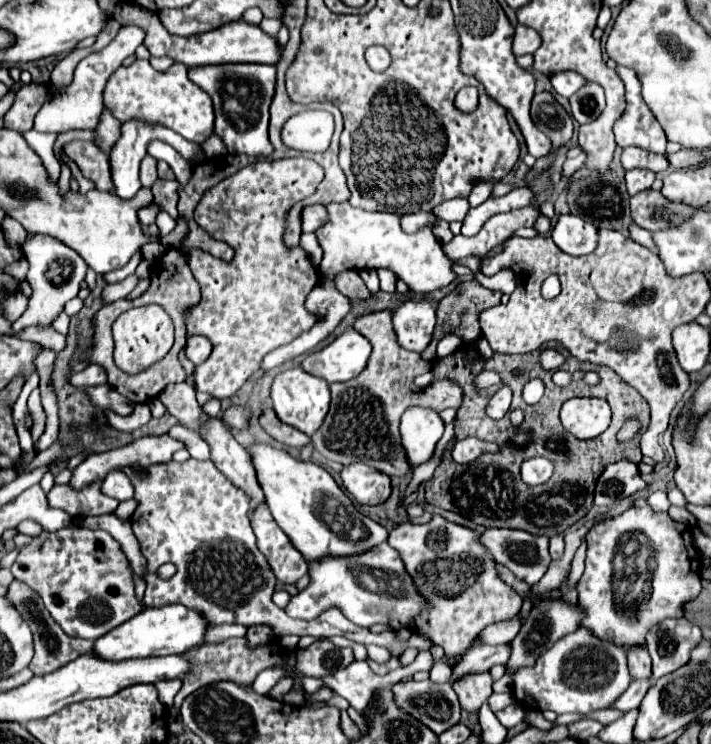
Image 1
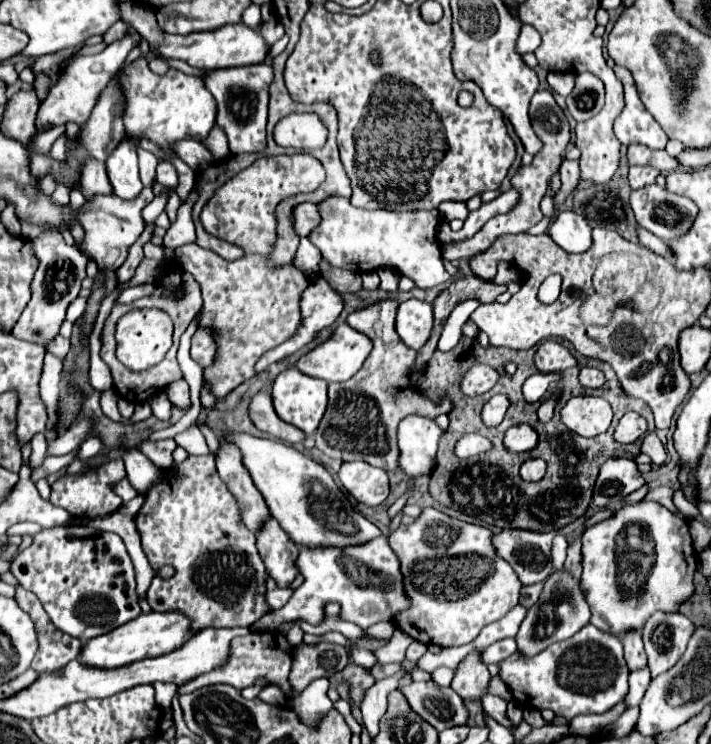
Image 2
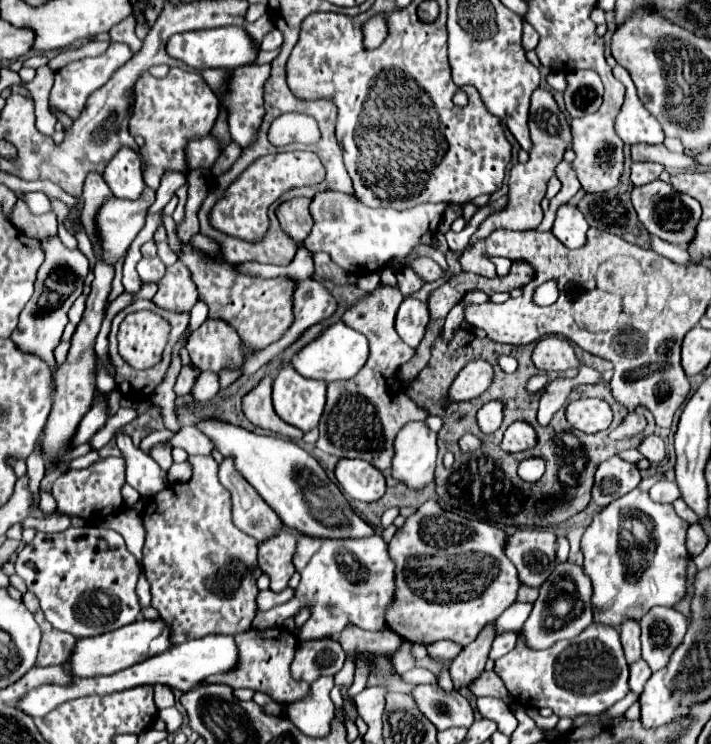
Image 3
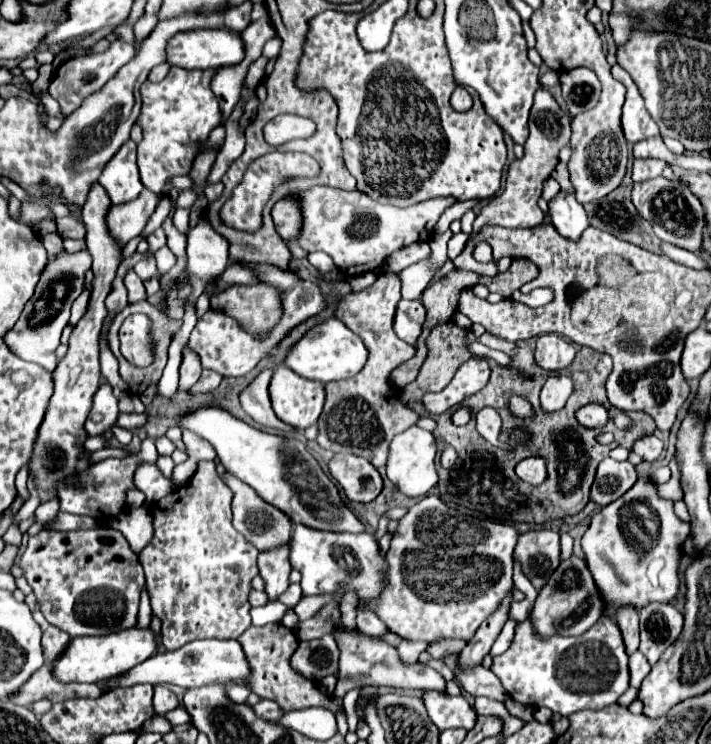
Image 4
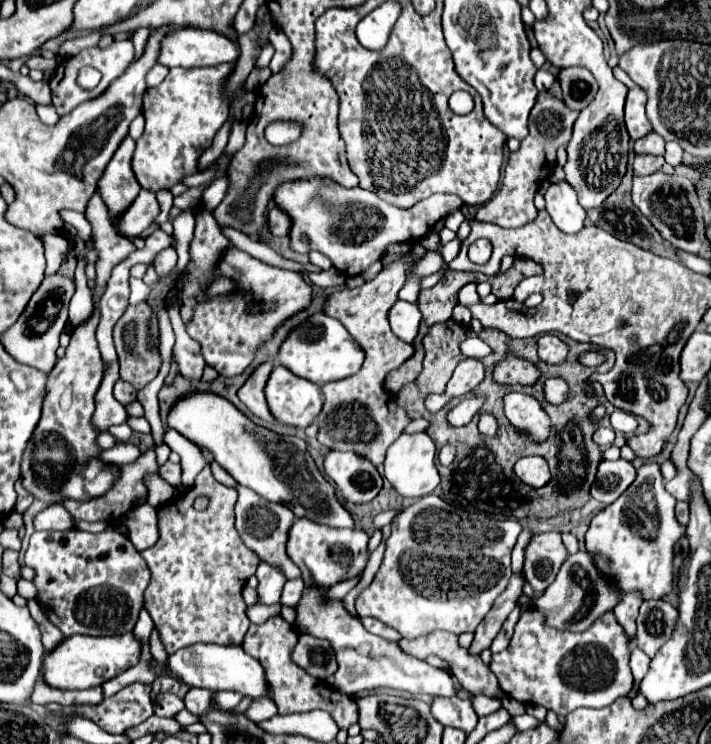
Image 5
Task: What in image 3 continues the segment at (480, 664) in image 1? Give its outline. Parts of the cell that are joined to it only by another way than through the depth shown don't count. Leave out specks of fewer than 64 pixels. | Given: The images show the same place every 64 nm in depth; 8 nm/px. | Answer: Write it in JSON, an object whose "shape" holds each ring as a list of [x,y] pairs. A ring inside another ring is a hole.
{"shape":[[[512,632],[498,636],[498,638],[492,642],[490,658],[492,658],[492,660],[498,660],[498,658],[502,658],[504,654],[508,654],[508,652],[516,646],[516,638],[518,638],[518,636],[516,636],[516,634],[512,634]]]}

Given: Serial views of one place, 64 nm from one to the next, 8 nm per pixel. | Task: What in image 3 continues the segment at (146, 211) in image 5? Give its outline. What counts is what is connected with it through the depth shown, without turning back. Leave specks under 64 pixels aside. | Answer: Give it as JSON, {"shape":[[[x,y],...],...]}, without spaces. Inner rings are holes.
{"shape":[[[144,188],[144,192],[140,194],[138,200],[120,200],[120,198],[108,198],[94,222],[96,222],[96,232],[98,232],[98,244],[100,244],[100,256],[102,256],[102,262],[114,266],[120,258],[124,258],[126,254],[126,248],[132,244],[132,240],[138,236],[138,232],[142,230],[144,226],[144,220],[146,220],[146,210],[150,208],[150,204],[154,202],[154,190],[152,188]]]}

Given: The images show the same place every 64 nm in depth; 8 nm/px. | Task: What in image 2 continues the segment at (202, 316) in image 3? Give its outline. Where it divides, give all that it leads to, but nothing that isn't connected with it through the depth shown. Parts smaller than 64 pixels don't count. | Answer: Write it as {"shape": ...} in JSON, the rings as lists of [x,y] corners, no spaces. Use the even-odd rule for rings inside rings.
{"shape":[[[196,320],[190,324],[190,328],[184,332],[184,336],[180,338],[180,348],[178,348],[178,364],[184,372],[184,378],[190,386],[190,394],[198,396],[200,400],[200,390],[202,390],[202,368],[190,358],[188,350],[190,350],[190,338],[196,332]]]}

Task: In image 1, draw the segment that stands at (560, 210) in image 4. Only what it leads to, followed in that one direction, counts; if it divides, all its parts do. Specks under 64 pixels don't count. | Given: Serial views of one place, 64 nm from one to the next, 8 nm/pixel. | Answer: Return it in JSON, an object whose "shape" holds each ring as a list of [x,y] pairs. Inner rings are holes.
{"shape":[[[562,214],[550,232],[556,246],[570,256],[584,256],[594,252],[598,244],[598,228],[586,224],[576,214]]]}

